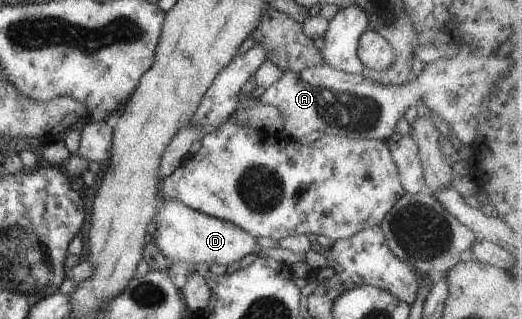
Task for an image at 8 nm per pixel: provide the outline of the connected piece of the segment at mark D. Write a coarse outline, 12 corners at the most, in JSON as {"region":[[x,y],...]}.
{"region":[[166,199],[151,227],[174,263],[228,266],[257,238]]}

